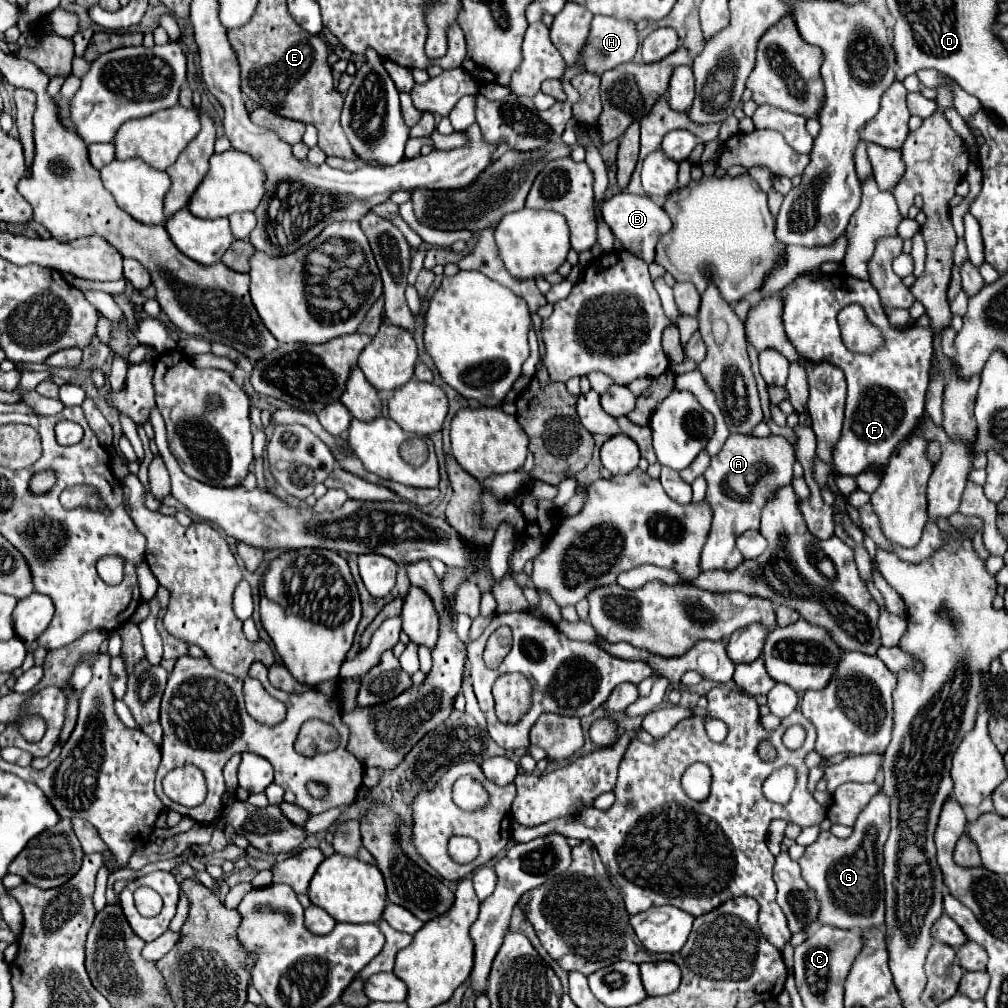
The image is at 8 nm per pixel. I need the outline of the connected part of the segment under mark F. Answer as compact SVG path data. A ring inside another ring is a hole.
M802 274L794 282L790 282L782 288L782 302L784 302L782 322L786 326L786 338L796 348L796 352L802 358L806 358L808 362L828 362L828 364L832 362L846 376L846 384L848 384L846 414L844 414L842 434L832 448L834 468L844 476L858 476L860 472L868 470L872 464L868 454L882 454L882 466L886 468L896 444L900 440L904 440L910 432L914 432L916 426L920 424L920 418L924 416L924 398L926 398L926 388L930 382L928 372L932 368L932 358L934 358L932 328L930 326L922 328L916 322L906 328L892 328L882 306L880 306L880 296L878 296L876 288L870 282L854 278L850 274ZM854 302L866 310L870 322L876 324L886 338L886 346L882 350L878 350L876 354L854 354L842 344L836 316L844 306L854 304Z

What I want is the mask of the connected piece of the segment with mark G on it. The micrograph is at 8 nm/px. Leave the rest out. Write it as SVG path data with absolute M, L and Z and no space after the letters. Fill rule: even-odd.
M880 790L868 806L860 812L850 838L840 840L832 832L820 832L818 840L810 844L800 858L802 878L818 892L822 912L818 920L834 928L866 930L884 924L884 888L882 888L882 848L890 832L890 798Z

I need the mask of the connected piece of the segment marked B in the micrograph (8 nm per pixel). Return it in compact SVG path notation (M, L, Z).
M620 192L614 194L612 198L604 200L602 204L602 216L606 220L606 224L610 226L610 230L614 232L614 236L636 256L642 256L642 260L646 260L648 264L654 260L654 248L658 244L658 240L672 228L670 216L666 214L666 210L658 204L654 204L654 200L650 200L648 196L636 196L630 192Z

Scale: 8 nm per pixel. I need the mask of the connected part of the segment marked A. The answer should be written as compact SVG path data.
M730 434L722 450L712 458L704 472L708 490L706 502L712 508L712 526L706 544L700 554L702 570L734 570L742 564L742 554L736 548L736 538L744 530L760 528L762 504L766 504L770 492L782 484L792 482L792 466L796 462L796 450L784 436L754 438L744 434Z

